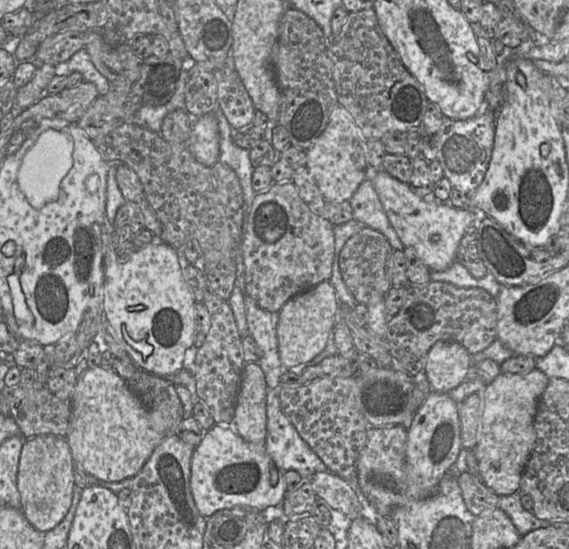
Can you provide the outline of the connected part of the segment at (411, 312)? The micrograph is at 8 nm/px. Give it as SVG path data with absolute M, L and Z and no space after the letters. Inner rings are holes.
M432 281L408 284L407 296L399 312L389 317L385 340L395 358L411 376L424 371L427 355L437 341L453 341L464 346L471 355L486 349L497 339L497 299L481 288L460 288L450 283Z

